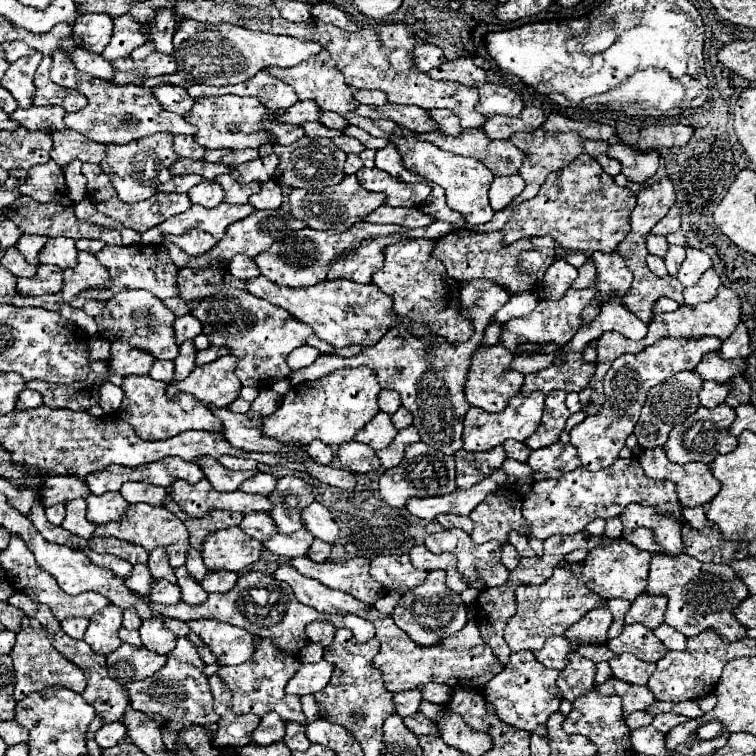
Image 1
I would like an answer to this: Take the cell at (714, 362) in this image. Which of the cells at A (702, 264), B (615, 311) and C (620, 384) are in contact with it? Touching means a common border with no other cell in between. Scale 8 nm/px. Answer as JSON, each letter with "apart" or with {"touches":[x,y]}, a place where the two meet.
{"A":"apart","B":"apart","C":{"touches":[703,355]}}

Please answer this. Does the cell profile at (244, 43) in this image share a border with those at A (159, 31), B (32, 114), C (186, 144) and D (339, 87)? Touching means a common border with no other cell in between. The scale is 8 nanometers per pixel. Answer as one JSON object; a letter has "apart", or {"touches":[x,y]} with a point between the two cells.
{"A":{"touches":[172,40]},"B":"apart","C":"apart","D":{"touches":[296,64]}}

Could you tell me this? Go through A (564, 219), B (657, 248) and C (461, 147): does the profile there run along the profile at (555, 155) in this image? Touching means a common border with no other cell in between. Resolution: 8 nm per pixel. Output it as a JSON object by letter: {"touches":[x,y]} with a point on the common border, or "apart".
{"A":{"touches":[562,168]},"B":"apart","C":{"touches":[520,151]}}

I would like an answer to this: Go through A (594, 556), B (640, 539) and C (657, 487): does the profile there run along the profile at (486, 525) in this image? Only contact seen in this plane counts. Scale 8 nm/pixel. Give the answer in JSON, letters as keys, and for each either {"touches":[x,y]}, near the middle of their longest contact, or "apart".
{"A":"apart","B":"apart","C":{"touches":[522,515]}}

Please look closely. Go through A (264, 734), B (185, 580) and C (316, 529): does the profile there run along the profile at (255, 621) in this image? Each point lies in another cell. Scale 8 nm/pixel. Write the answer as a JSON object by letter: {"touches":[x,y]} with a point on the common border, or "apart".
{"A":"apart","B":{"touches":[197,603]},"C":"apart"}

